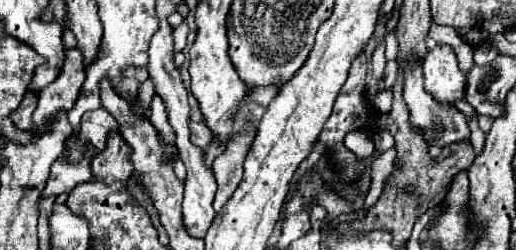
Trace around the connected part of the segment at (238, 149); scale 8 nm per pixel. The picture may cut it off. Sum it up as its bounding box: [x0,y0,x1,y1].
[212,124,256,214]

